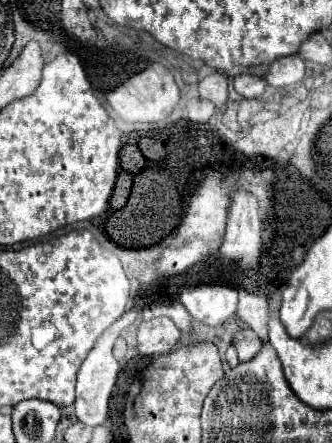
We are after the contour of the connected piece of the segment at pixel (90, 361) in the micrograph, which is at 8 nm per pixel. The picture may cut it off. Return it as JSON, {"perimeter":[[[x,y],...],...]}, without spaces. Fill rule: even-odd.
{"perimeter":[[[133,312],[125,314],[125,316],[119,318],[107,332],[103,332],[103,336],[97,340],[97,344],[93,346],[93,350],[89,352],[89,356],[85,358],[85,362],[83,362],[81,368],[79,368],[79,374],[77,374],[75,414],[77,414],[77,418],[79,418],[83,424],[87,424],[87,426],[99,426],[99,424],[103,424],[105,418],[107,418],[109,398],[111,398],[111,392],[113,392],[113,388],[115,388],[117,374],[119,374],[119,362],[115,360],[111,348],[113,348],[113,342],[117,340],[119,332],[123,330],[123,326],[125,326],[125,324],[131,324],[131,320],[133,320]]]}

